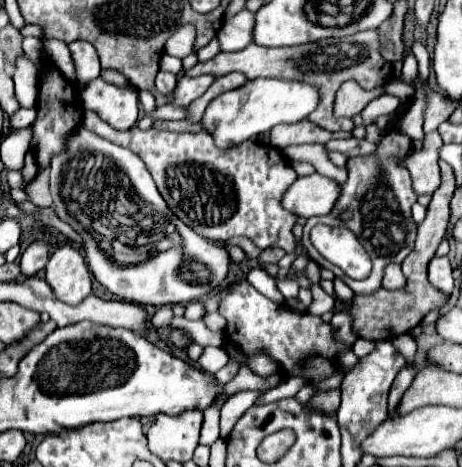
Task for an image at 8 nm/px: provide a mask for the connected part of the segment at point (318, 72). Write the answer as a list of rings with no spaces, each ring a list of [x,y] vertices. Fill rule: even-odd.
[[[359,31],[349,37],[341,39],[321,39],[315,43],[305,43],[297,47],[259,47],[251,43],[249,47],[235,51],[235,53],[217,53],[213,59],[205,63],[197,63],[193,69],[185,73],[185,77],[197,77],[197,75],[213,75],[223,77],[229,73],[243,73],[247,79],[259,79],[259,77],[275,77],[275,79],[289,79],[289,81],[301,81],[317,87],[321,91],[321,103],[309,115],[307,119],[317,123],[321,129],[339,131],[339,119],[333,115],[333,99],[339,85],[347,79],[357,81],[363,89],[375,89],[379,85],[385,85],[387,79],[391,79],[391,63],[385,61],[379,53],[379,37],[377,31]]]

